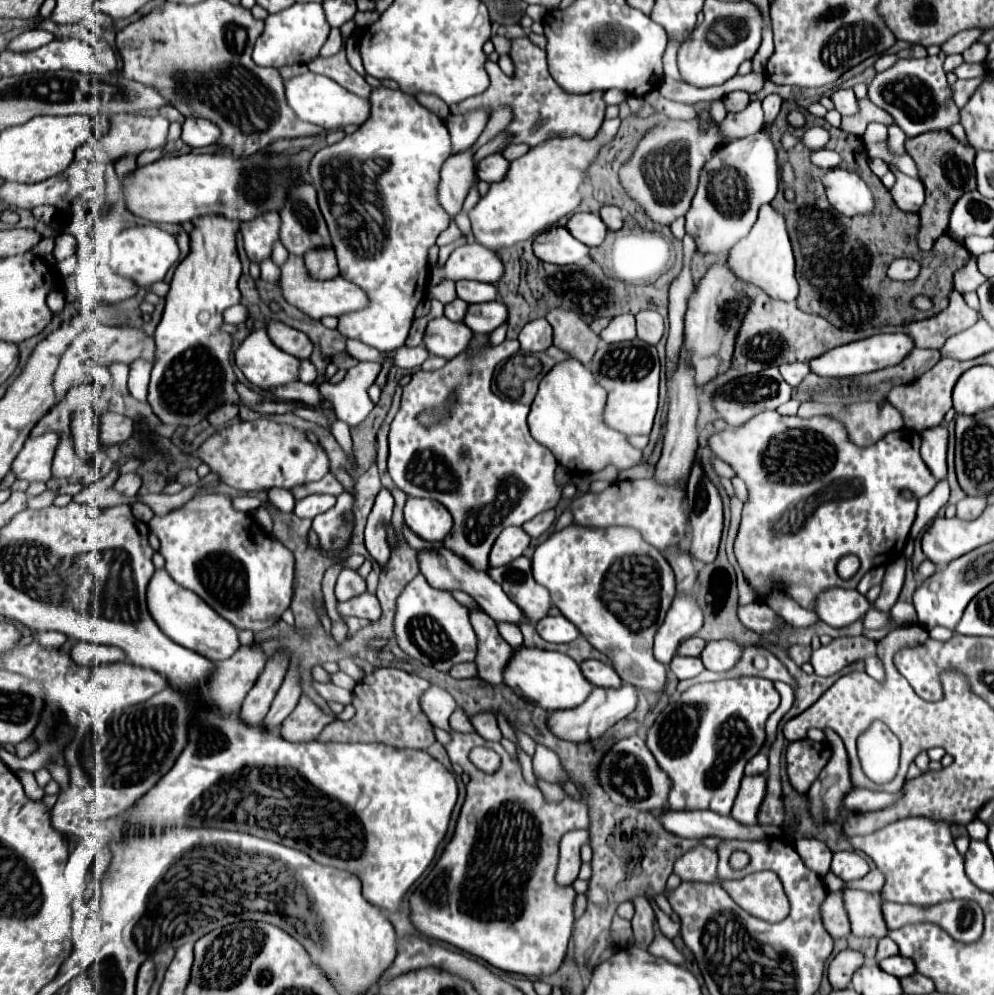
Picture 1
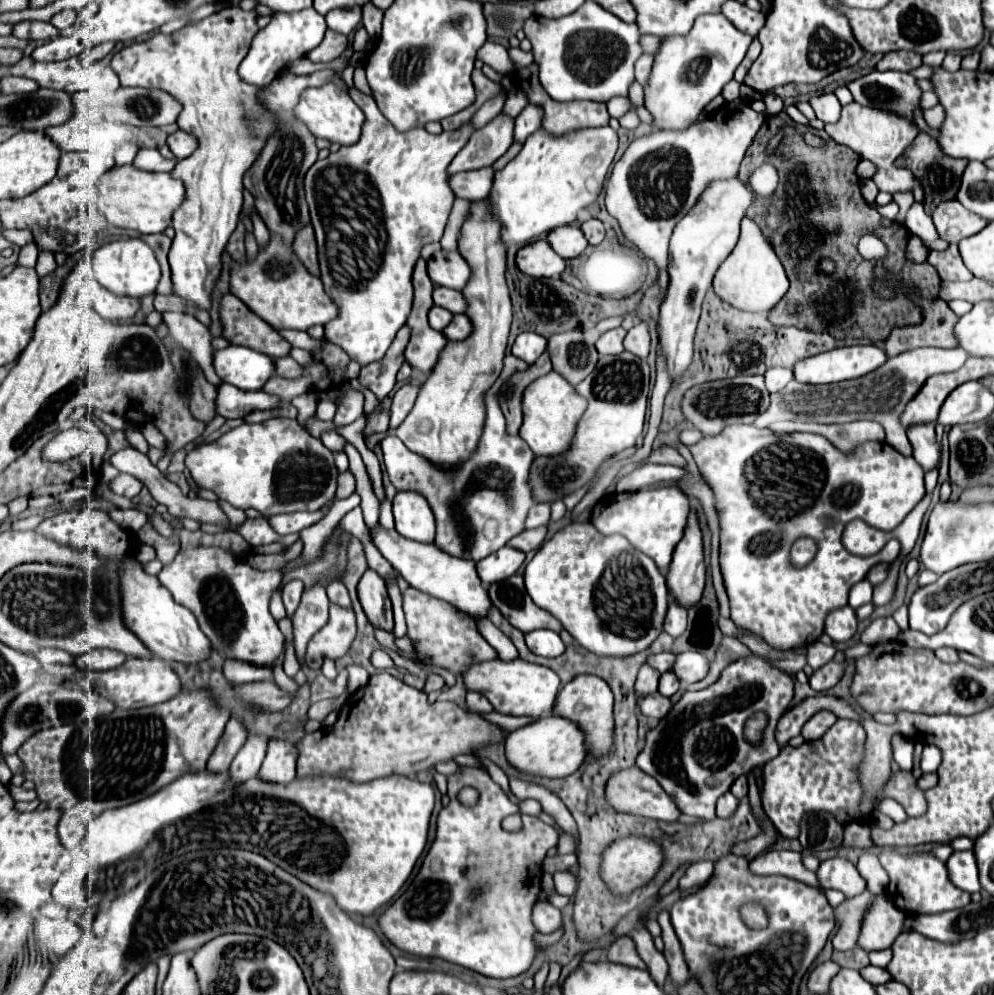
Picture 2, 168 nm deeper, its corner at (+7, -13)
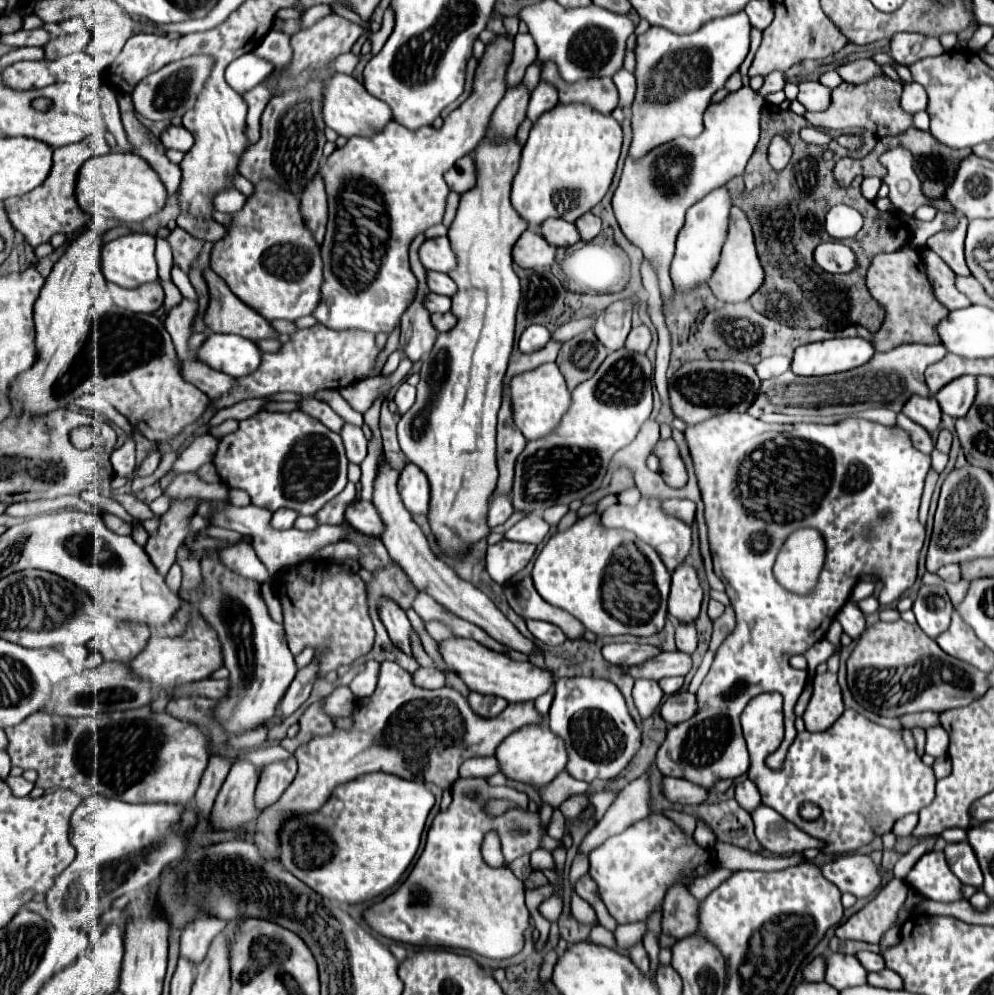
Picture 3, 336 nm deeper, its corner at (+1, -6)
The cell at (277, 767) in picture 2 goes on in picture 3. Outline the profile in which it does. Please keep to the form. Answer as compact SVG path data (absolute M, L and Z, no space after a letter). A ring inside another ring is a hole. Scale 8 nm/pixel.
M294 757L266 765L260 773L260 781L256 787L256 807L266 809L268 805L276 803L294 777L296 777L296 759Z

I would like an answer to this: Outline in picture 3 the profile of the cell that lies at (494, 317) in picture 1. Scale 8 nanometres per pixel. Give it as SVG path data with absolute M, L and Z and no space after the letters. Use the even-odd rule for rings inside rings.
M444 313L444 315L432 315L432 325L438 329L438 331L450 331L454 325L458 323L456 315L454 313Z

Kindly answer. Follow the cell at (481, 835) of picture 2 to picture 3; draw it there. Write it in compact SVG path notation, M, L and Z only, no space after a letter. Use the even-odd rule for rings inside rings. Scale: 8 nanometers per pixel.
M458 777L452 785L452 803L446 811L440 811L434 817L432 827L428 831L426 847L422 851L420 859L416 861L414 869L410 871L408 879L392 895L388 895L380 903L372 905L364 913L364 919L368 921L368 925L376 933L380 933L388 939L394 939L400 943L410 943L410 945L466 949L466 951L472 951L476 955L496 959L496 961L510 959L510 957L518 955L524 949L526 929L532 925L526 903L524 903L526 887L510 869L492 869L484 863L484 859L480 855L480 843L482 843L484 835L488 833L488 829L498 831L500 841L502 841L502 853L508 863L538 849L540 839L546 835L540 815L528 811L528 795L526 793L516 791L512 787L490 787L484 777L468 777L468 779ZM462 787L476 787L476 791L480 791L480 793L476 799L468 799L464 795ZM490 799L512 799L518 807L508 809L506 813L494 817L494 815L486 813L486 803Z

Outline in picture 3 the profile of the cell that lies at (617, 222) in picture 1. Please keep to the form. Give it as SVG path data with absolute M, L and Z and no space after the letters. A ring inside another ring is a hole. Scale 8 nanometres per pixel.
M586 213L576 221L576 227L582 235L582 241L592 241L602 231L602 219L596 217L594 213Z

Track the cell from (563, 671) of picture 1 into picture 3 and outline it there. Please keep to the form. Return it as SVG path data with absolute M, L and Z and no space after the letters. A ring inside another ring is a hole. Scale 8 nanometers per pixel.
M450 637L440 643L440 653L444 663L468 685L470 691L478 691L482 695L496 695L506 699L508 703L526 703L544 695L556 681L556 675L550 669L540 669L528 661L518 663L506 657L504 653L496 653L474 639L456 639Z

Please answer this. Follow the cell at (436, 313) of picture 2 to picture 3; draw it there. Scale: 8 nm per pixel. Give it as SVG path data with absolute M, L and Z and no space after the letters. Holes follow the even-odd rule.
M430 293L428 297L426 297L426 309L430 311L430 313L448 313L450 309L452 309L452 301L448 299L448 297L444 297L444 295L434 295L434 293Z

